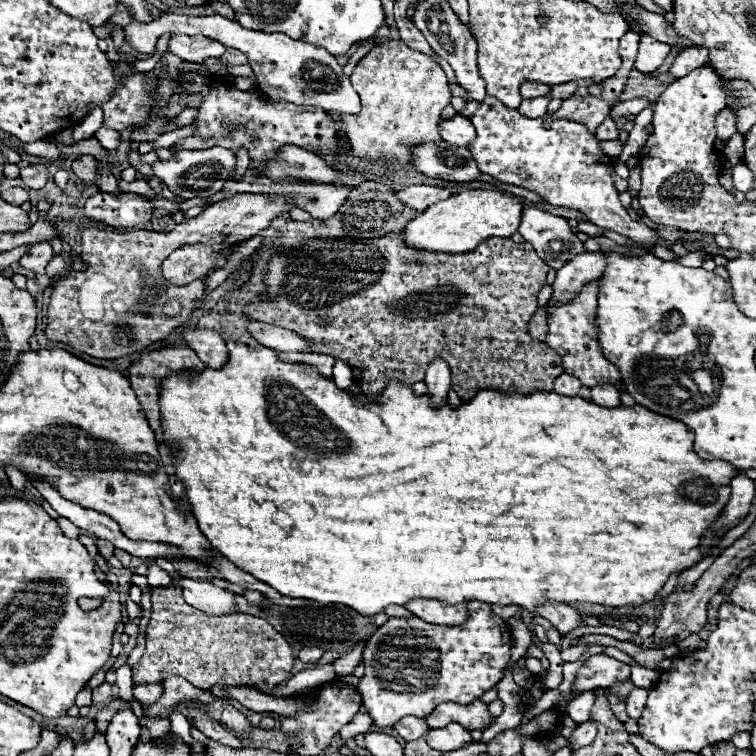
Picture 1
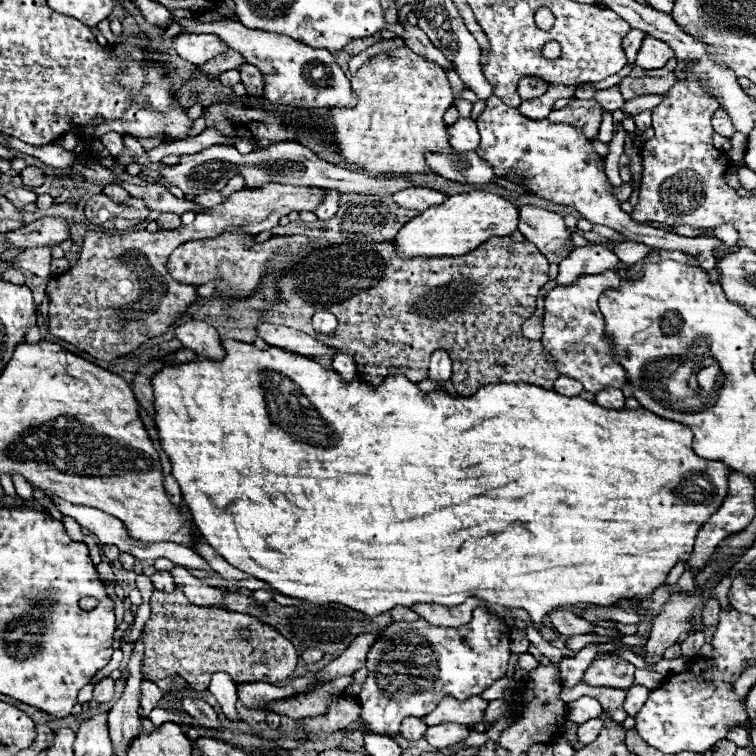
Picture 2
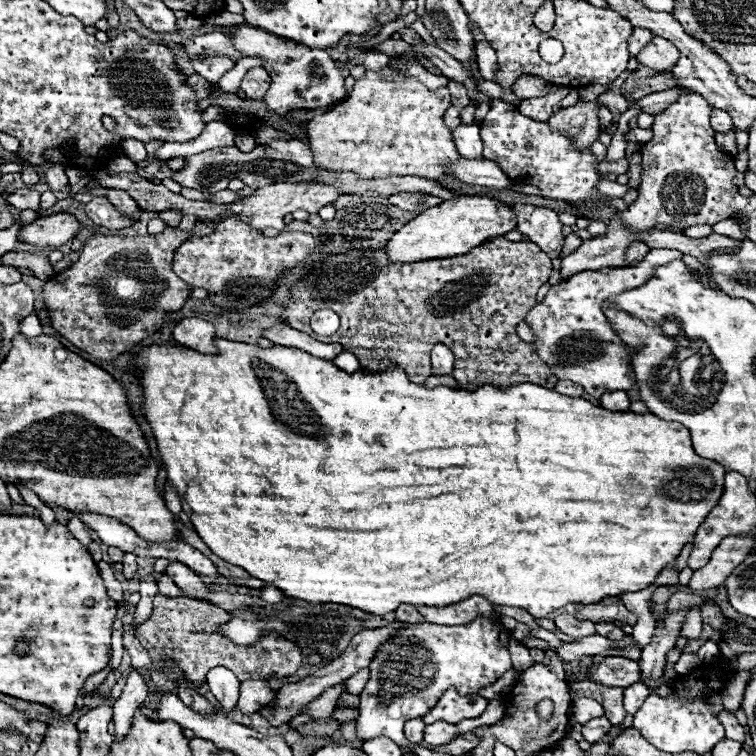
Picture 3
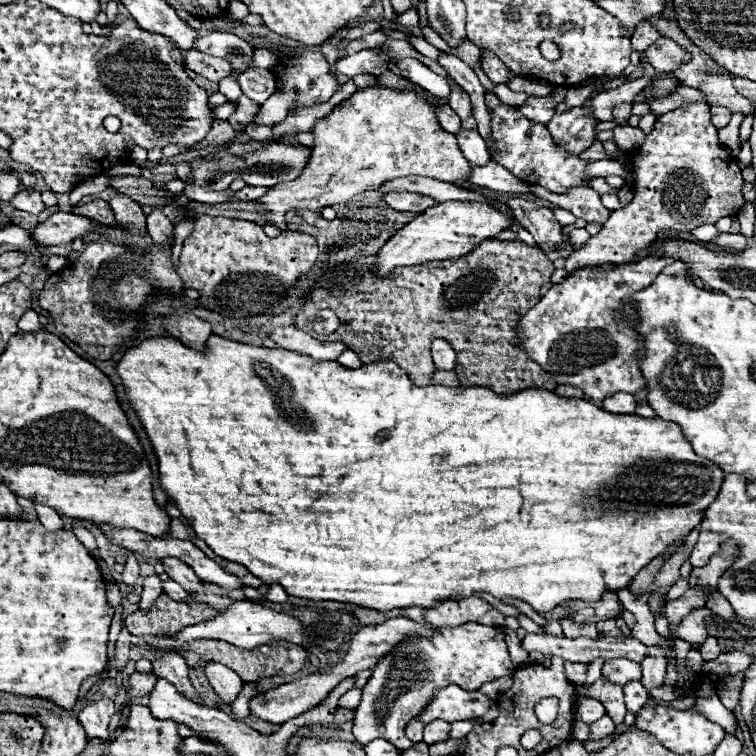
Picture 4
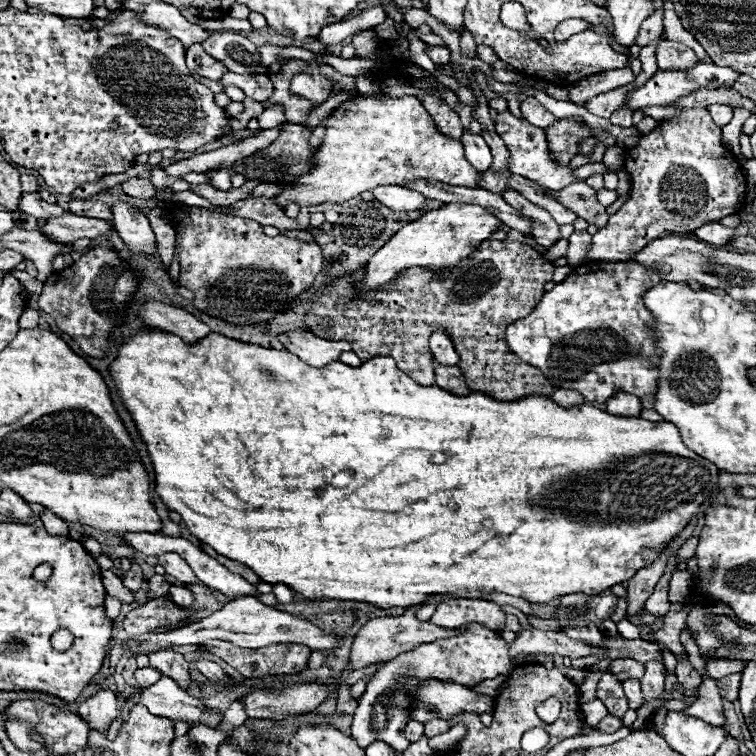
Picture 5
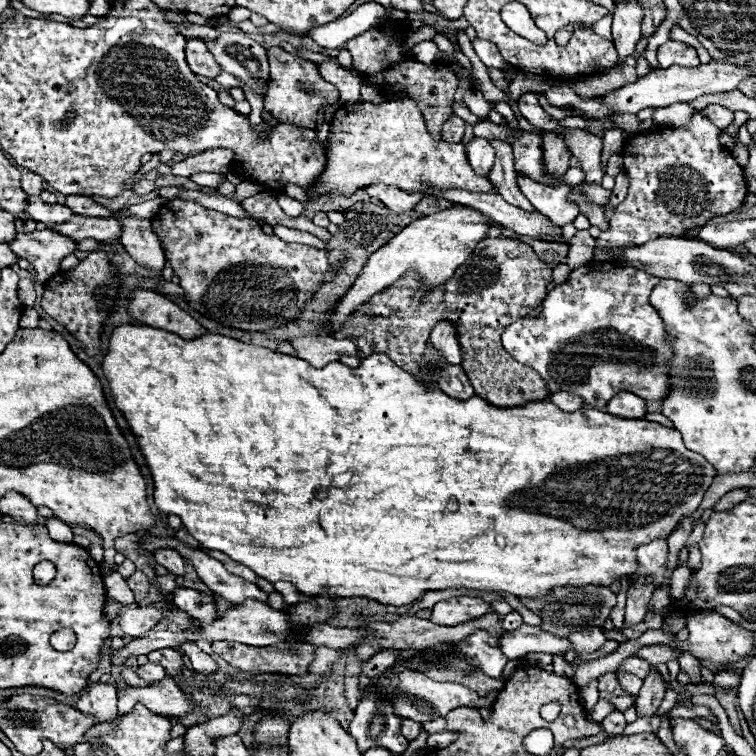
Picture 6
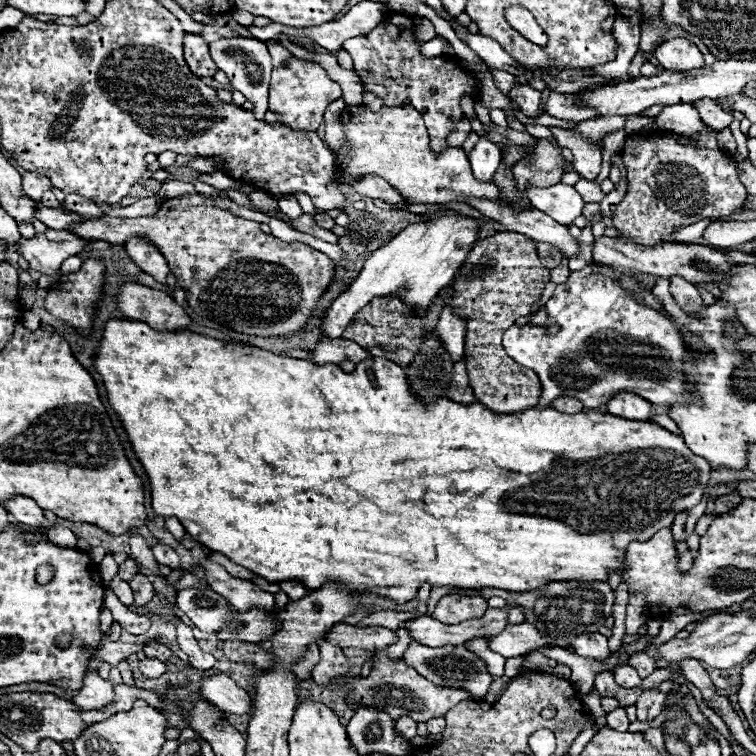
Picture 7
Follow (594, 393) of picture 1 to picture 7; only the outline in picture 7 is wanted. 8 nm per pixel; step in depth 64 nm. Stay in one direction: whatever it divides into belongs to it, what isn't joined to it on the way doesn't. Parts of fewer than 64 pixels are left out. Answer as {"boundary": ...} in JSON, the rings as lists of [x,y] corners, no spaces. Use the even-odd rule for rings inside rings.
{"boundary":[[[632,392],[616,394],[606,406],[608,406],[608,414],[628,420],[648,420],[652,416],[652,404]]]}

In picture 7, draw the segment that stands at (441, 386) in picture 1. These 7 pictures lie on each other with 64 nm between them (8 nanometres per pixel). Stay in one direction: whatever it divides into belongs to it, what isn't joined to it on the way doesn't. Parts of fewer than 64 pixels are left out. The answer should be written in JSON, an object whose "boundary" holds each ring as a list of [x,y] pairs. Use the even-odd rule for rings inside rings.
{"boundary":[[[444,308],[440,312],[438,324],[434,326],[434,336],[442,340],[442,346],[450,352],[450,358],[456,362],[464,356],[464,334],[466,334],[466,320],[452,314],[450,308]]]}

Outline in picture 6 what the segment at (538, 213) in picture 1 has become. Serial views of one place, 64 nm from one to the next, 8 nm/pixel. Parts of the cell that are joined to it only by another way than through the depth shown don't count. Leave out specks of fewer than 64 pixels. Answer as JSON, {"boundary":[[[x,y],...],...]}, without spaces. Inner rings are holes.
{"boundary":[[[490,140],[490,144],[494,144],[496,150],[496,162],[494,168],[490,170],[490,182],[496,186],[496,192],[512,206],[522,208],[526,212],[534,212],[536,208],[522,196],[522,192],[516,186],[516,172],[514,172],[514,156],[512,156],[512,148],[508,142],[502,140]]]}

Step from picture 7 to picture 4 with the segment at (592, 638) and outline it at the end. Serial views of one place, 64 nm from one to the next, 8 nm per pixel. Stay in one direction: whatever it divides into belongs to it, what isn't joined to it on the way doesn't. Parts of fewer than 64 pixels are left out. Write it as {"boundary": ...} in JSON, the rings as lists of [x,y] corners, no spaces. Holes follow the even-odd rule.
{"boundary":[[[560,618],[560,626],[562,626],[562,630],[564,630],[564,636],[566,636],[566,638],[580,638],[580,636],[590,636],[590,638],[596,638],[596,636],[598,636],[596,624],[592,624],[592,622],[578,624],[578,622],[574,622],[574,620]]]}

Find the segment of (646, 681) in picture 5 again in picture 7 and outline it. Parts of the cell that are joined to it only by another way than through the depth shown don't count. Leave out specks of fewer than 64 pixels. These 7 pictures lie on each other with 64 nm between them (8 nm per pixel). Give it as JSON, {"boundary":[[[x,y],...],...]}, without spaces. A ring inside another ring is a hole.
{"boundary":[[[658,686],[650,688],[650,690],[644,690],[636,702],[636,710],[638,710],[638,720],[644,722],[644,720],[652,720],[656,718],[662,710],[664,710],[664,700],[666,700],[666,694],[658,690]]]}

